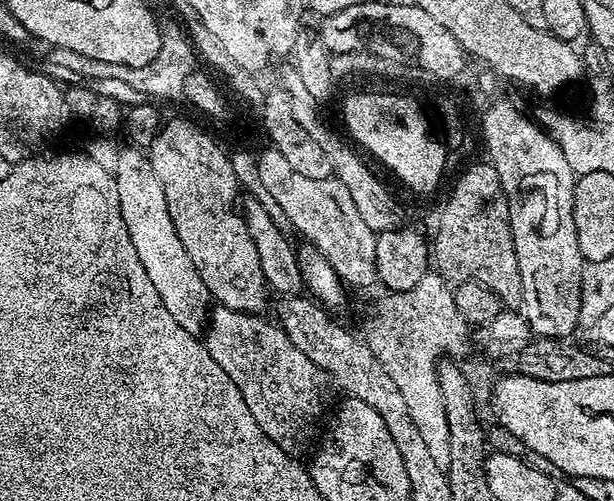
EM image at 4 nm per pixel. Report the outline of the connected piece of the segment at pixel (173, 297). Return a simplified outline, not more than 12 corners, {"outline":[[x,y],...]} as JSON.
{"outline":[[96,134],[122,220],[163,306],[187,333],[212,299],[147,153]]}

